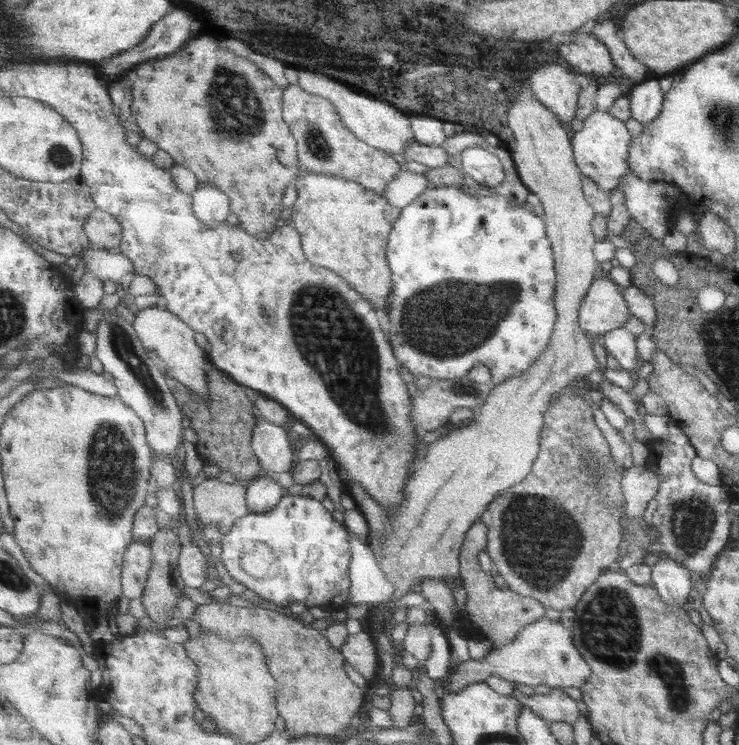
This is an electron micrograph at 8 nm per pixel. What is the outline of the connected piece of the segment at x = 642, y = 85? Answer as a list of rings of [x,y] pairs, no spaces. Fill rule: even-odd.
[[[658,79],[636,83],[629,94],[631,117],[638,122],[652,122],[662,110],[664,93]]]

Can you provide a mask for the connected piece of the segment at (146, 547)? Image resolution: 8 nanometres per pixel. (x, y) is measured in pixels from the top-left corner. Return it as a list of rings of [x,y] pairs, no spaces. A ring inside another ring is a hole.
[[[137,540],[130,545],[123,568],[125,596],[130,600],[142,600],[146,596],[150,571],[154,566],[154,551],[151,542]]]

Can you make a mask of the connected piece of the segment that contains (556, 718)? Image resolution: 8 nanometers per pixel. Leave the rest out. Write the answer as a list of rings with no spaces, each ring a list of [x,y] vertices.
[[[551,687],[548,694],[528,696],[516,688],[515,698],[518,698],[524,706],[533,710],[533,713],[542,720],[548,722],[568,722],[574,724],[581,715],[578,711],[577,701],[564,692],[564,688]]]

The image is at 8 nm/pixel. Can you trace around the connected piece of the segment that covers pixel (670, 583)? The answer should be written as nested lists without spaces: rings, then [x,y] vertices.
[[[660,559],[651,566],[651,582],[666,606],[682,607],[693,587],[691,571],[675,560]]]

